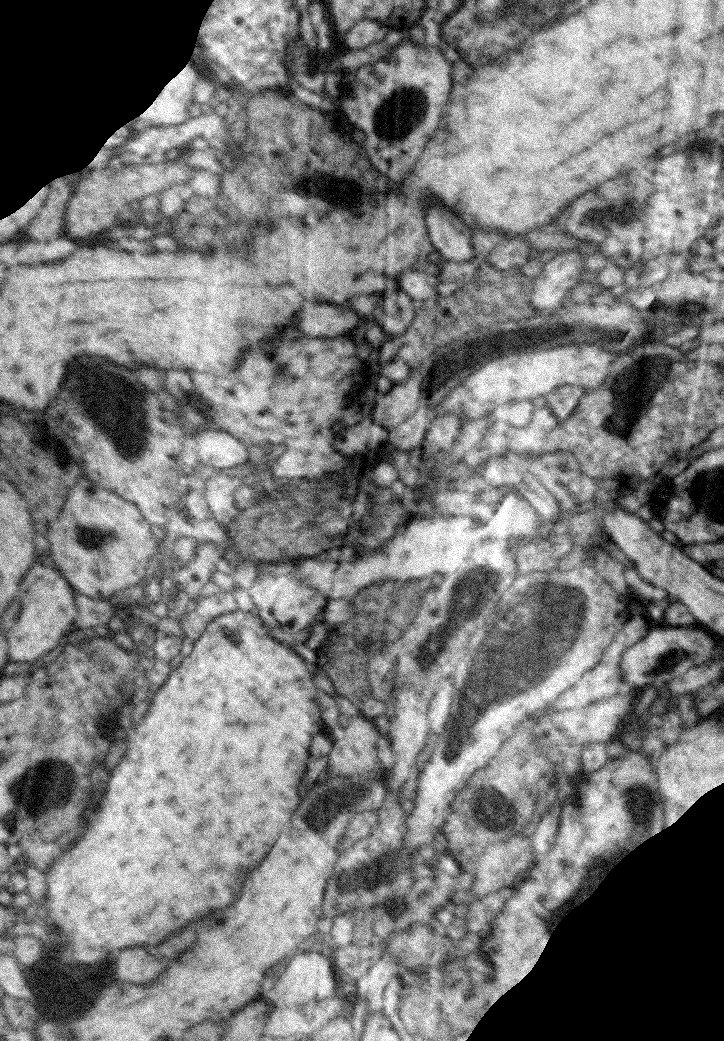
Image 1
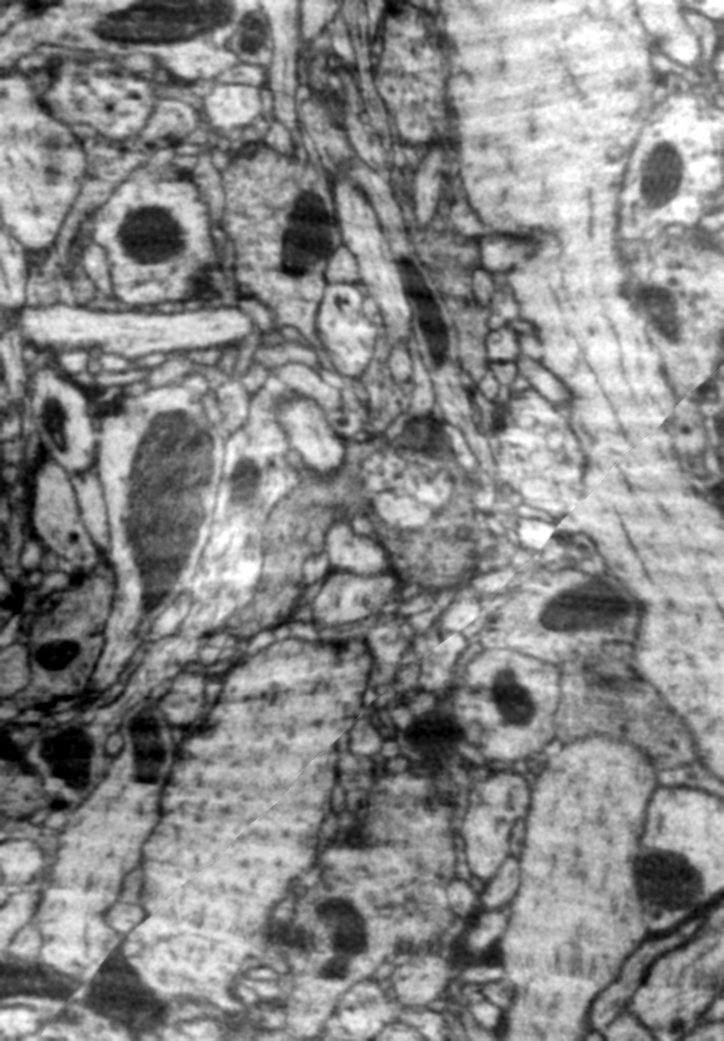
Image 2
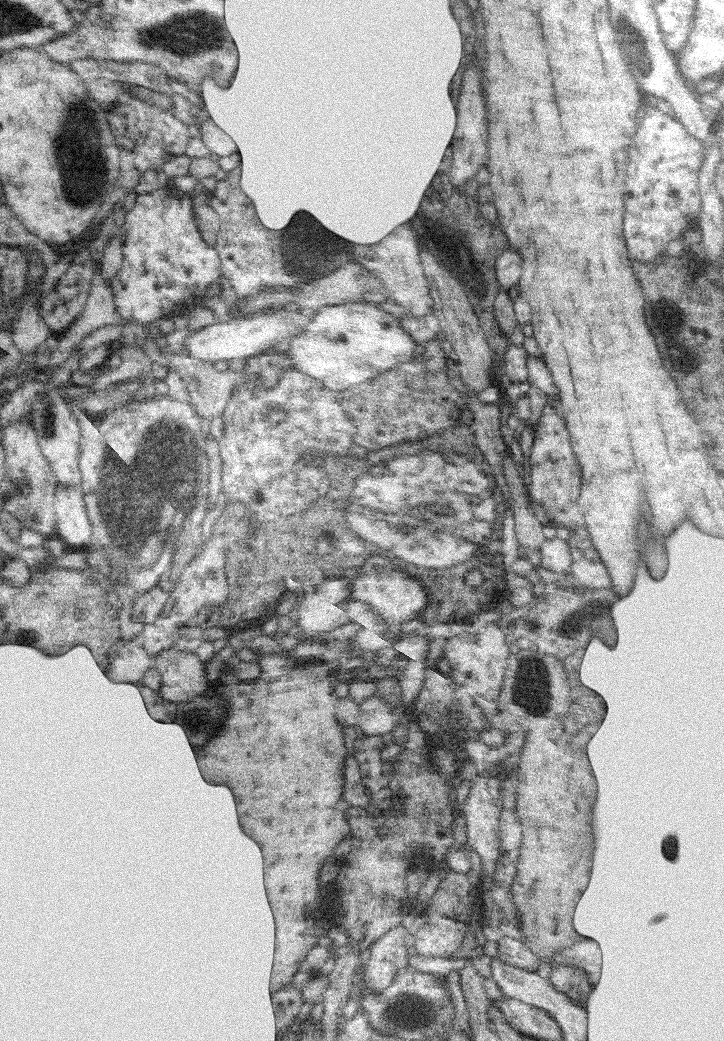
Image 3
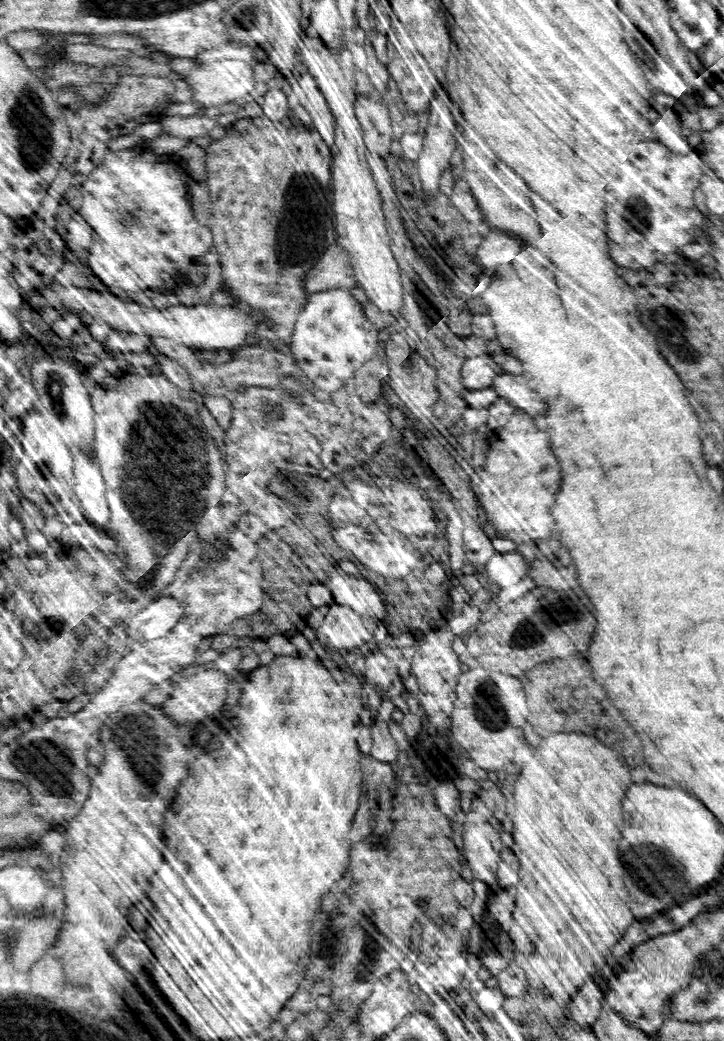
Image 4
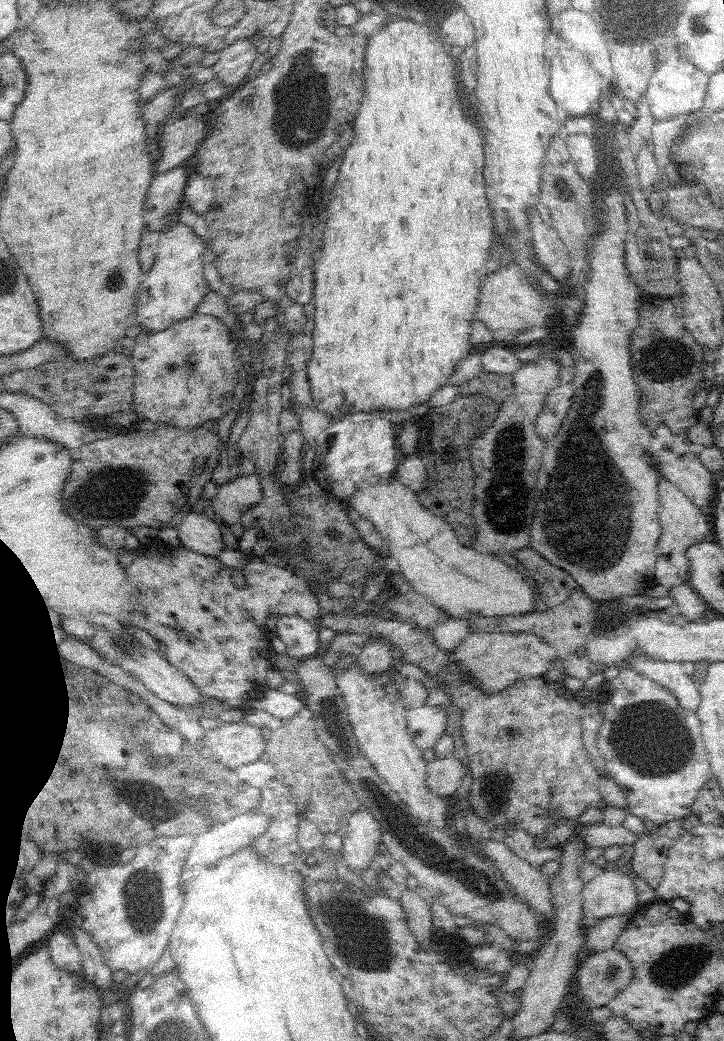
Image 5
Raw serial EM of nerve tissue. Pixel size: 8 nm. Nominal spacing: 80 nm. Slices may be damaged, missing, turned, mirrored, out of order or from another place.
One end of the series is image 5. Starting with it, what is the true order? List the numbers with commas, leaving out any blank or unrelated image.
5, 1, 2, 4, 3

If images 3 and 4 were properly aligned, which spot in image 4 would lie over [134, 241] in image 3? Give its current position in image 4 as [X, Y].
[100, 209]

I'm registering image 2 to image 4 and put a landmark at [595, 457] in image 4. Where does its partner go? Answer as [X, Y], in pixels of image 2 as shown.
[603, 444]

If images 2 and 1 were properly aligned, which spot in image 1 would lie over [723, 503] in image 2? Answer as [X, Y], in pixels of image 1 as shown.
[112, 230]

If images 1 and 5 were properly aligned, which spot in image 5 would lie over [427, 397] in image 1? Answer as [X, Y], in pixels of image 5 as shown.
[335, 694]

